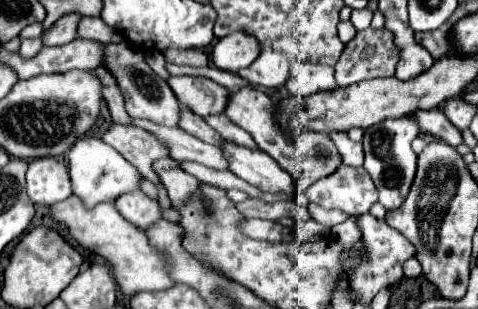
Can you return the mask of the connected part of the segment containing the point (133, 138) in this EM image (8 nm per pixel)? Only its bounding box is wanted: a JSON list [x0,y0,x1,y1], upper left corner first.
[102,125,170,185]

